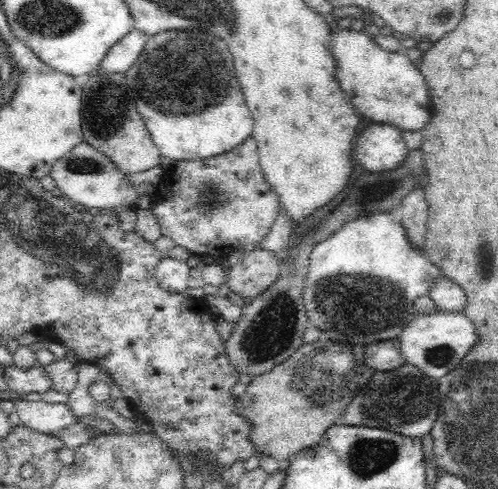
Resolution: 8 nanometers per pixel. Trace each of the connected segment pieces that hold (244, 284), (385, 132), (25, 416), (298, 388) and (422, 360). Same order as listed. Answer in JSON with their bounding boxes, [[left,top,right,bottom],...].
[[226,248,282,301],[354,123,409,172],[14,399,77,435],[236,338,374,463],[398,310,478,379]]

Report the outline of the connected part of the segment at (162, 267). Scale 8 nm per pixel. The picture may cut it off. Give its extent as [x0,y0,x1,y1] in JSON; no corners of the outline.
[155,256,190,293]

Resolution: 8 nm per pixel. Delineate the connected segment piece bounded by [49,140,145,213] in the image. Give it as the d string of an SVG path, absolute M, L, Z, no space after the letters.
M82 141L56 160L49 174L56 186L63 192L63 197L77 207L89 211L111 212L118 206L134 206L138 195L145 192L142 187L130 185L127 174L120 171L106 155L98 152L86 141Z

